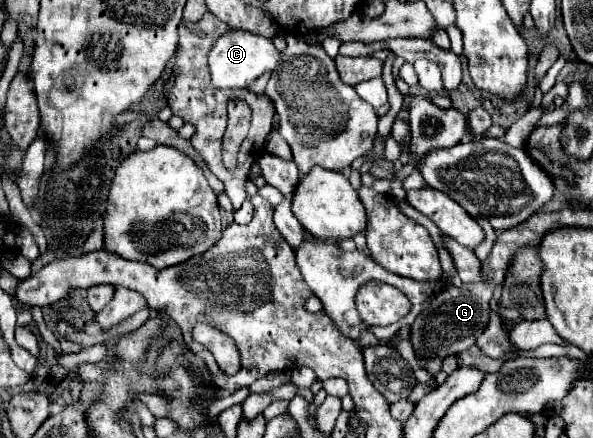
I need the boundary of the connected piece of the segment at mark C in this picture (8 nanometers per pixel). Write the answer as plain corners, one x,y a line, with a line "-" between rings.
230,31
214,43
208,55
210,79
212,85
220,89
248,89
250,83
254,83
266,71
274,71
278,61
280,61
280,51
274,47
270,39
248,31

